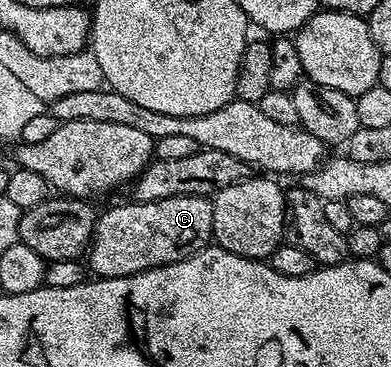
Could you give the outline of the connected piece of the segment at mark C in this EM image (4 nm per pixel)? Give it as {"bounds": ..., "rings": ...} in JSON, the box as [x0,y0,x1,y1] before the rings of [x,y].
{"bounds":[88,196,213,279],"rings":[[[207,196],[164,197],[164,201],[148,201],[147,203],[127,201],[119,207],[110,207],[103,215],[101,212],[97,216],[94,237],[88,248],[88,267],[100,279],[115,279],[154,271],[157,267],[167,267],[176,261],[184,261],[192,257],[197,251],[211,246],[213,238],[212,202]]]}

